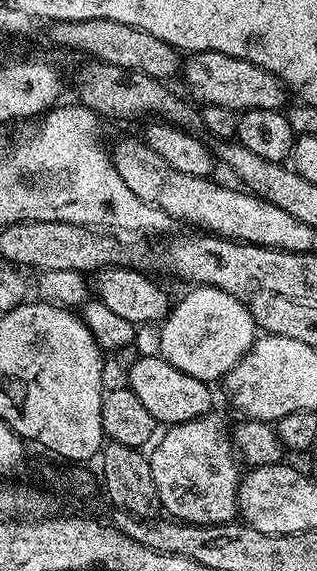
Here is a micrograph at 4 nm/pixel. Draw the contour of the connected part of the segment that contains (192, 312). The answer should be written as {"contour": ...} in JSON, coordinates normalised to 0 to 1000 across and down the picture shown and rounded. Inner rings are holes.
{"contour":[[[650,497],[609,501],[571,527],[536,538],[533,552],[505,569],[505,622],[552,648],[577,648],[577,655],[603,655],[603,662],[628,662],[650,669],[707,667],[710,657],[776,623],[785,609],[817,587],[811,566],[798,553],[729,515]]]}

